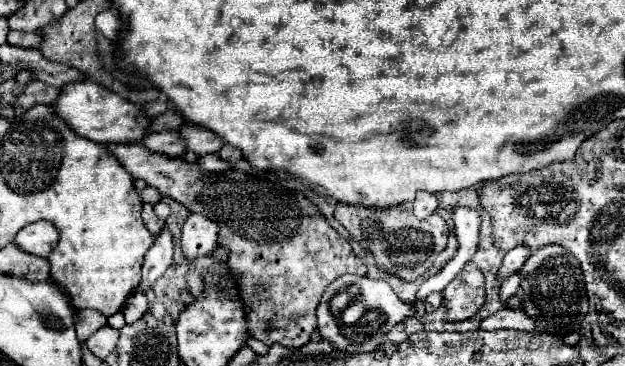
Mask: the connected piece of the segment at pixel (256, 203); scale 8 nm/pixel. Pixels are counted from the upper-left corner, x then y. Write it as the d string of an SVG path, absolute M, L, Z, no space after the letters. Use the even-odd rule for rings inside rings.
M108 143L104 147L116 155L134 179L144 179L150 187L172 197L190 213L208 215L208 219L218 223L218 245L228 249L228 271L240 275L238 287L248 311L248 331L254 339L266 345L280 343L284 347L302 347L308 343L312 331L316 329L316 303L320 301L324 289L344 273L366 275L366 267L360 265L350 243L330 227L324 215L304 197L302 191L294 189L296 183L288 183L268 171L246 173L228 169L222 173L206 173L198 165L186 163L182 157L156 155L152 151L144 151L138 143ZM266 323L272 323L270 333L264 331Z

